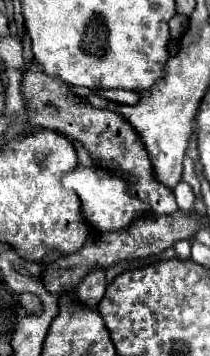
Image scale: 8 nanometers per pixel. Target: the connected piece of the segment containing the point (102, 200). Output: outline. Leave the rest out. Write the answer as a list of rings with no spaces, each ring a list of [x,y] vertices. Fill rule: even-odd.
[[[78,164],[70,172],[66,172],[66,176],[62,176],[62,186],[66,190],[74,190],[78,194],[80,204],[82,204],[82,216],[86,218],[86,222],[90,224],[90,228],[94,232],[98,232],[98,234],[130,228],[130,224],[138,216],[146,216],[146,214],[152,212],[150,204],[146,204],[140,198],[136,198],[130,192],[128,182],[122,176],[118,176],[116,172],[108,170],[108,168]]]

